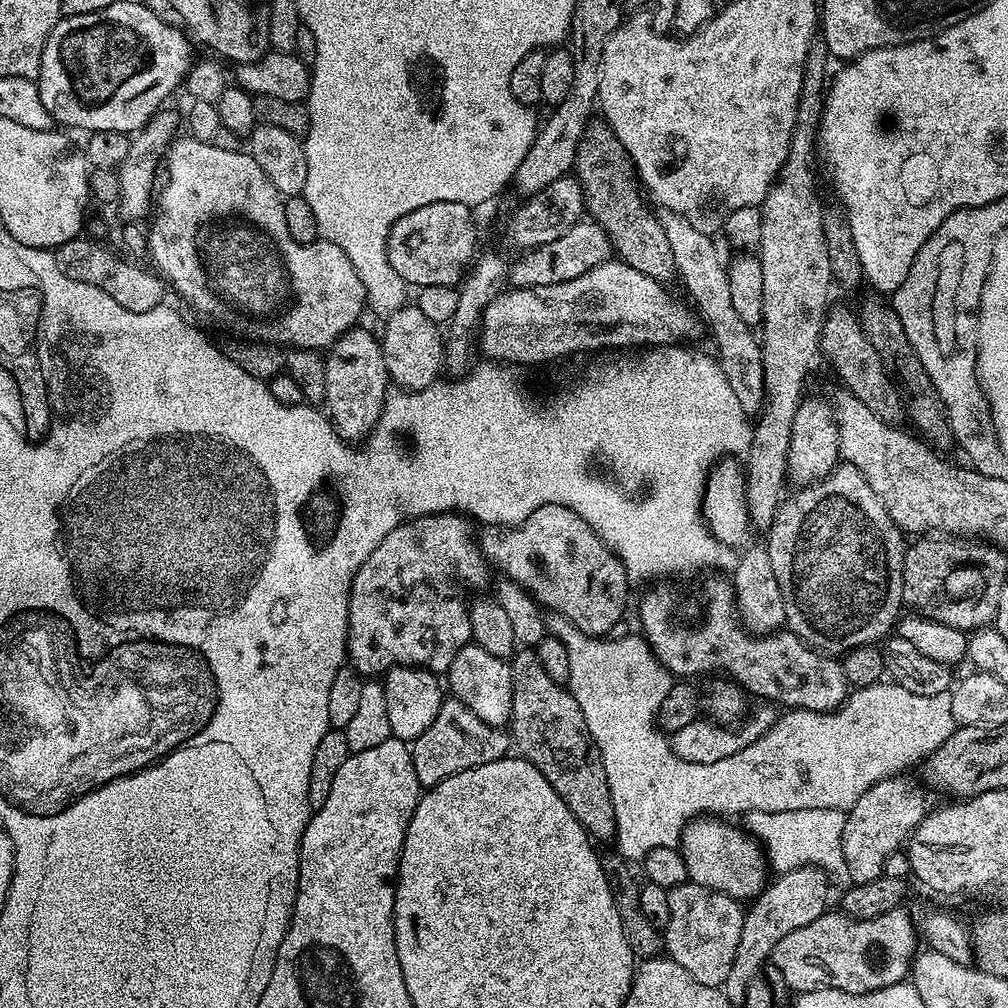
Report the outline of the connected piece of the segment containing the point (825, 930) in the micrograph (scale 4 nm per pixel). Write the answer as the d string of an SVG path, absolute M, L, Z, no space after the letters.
M903 907L890 909L876 918L855 920L840 910L825 911L810 926L794 930L774 946L770 963L782 970L793 993L833 988L850 994L866 994L901 983L909 975L917 955L918 928L903 912Z

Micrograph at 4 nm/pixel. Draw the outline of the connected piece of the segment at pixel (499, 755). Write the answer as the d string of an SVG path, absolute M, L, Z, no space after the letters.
M448 698L438 710L438 718L434 718L434 722L430 722L430 726L417 740L411 741L410 747L414 774L418 774L421 789L427 790L438 786L438 782L442 782L454 774L462 774L462 770L477 768L486 762L503 760L510 752L510 736L504 728L491 728L486 722L482 722L482 718L478 718L478 714L474 714L474 710L467 708L461 700Z

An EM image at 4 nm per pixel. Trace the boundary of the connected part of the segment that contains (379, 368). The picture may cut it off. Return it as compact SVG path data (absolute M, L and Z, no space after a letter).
M364 326L351 328L342 333L331 348L327 349L324 361L326 370L326 412L332 415L335 435L341 441L363 441L381 423L380 411L385 411L384 395L390 389L388 371L384 361L384 350L379 339L376 340Z

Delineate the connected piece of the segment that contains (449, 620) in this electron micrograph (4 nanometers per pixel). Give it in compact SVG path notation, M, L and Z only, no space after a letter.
M442 512L435 516L418 516L411 522L389 528L373 543L376 545L361 562L360 569L351 573L346 660L361 677L376 678L392 668L427 668L437 674L447 673L450 662L454 662L454 654L472 640L468 604L460 597L456 583L461 580L476 588L487 578L488 568L467 523L463 515Z

